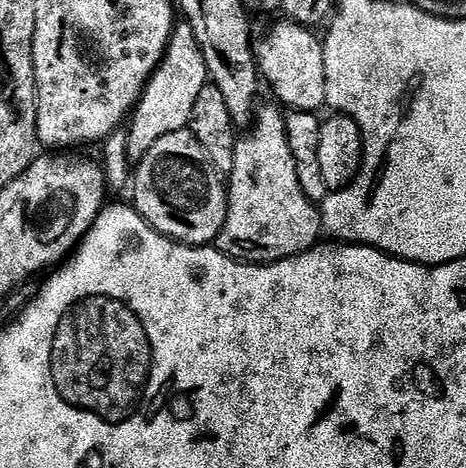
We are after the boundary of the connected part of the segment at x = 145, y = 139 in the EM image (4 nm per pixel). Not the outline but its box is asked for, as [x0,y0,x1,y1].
[127,22,210,161]

